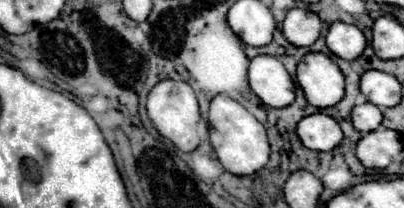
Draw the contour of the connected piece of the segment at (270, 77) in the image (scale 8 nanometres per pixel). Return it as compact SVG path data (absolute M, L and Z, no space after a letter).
M255 56L251 60L249 86L271 108L283 108L295 100L293 80L275 56Z

